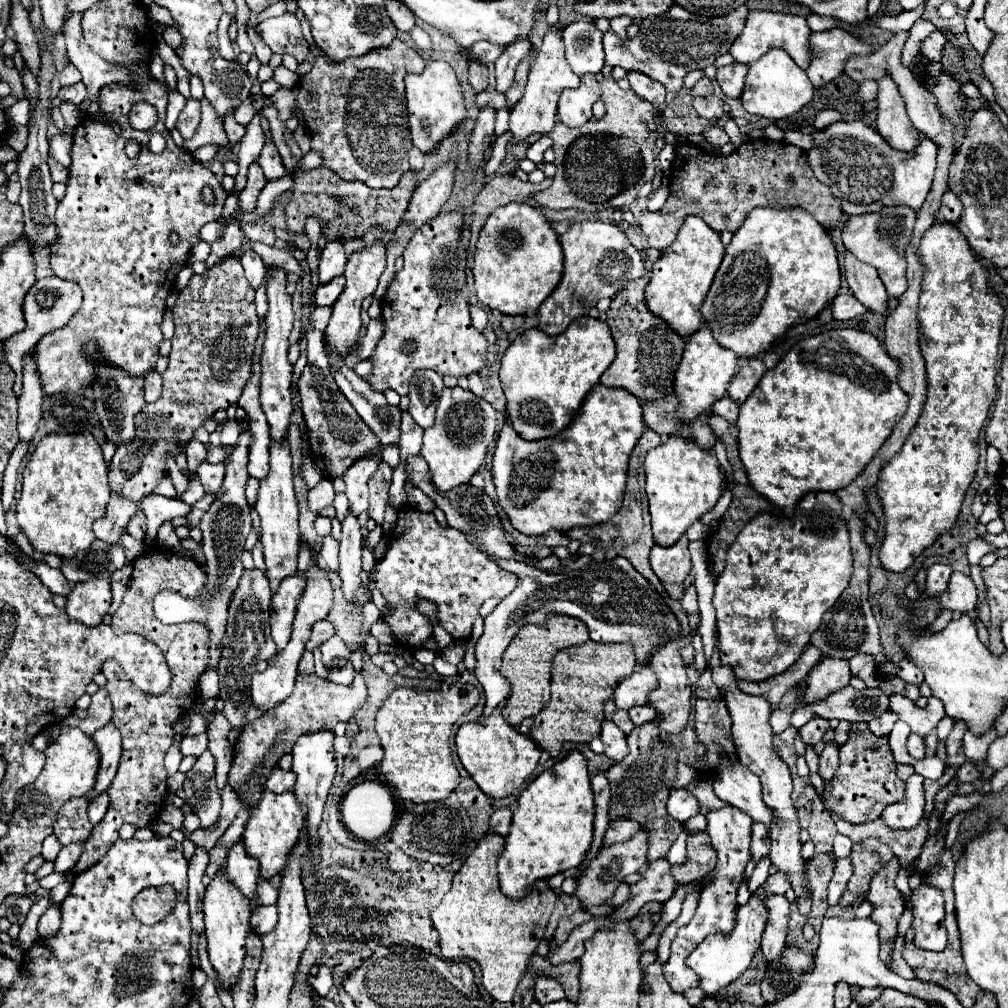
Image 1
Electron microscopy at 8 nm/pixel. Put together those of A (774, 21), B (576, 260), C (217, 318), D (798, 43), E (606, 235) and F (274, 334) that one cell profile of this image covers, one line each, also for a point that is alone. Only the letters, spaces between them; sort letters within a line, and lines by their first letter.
A D
B E
C
F

